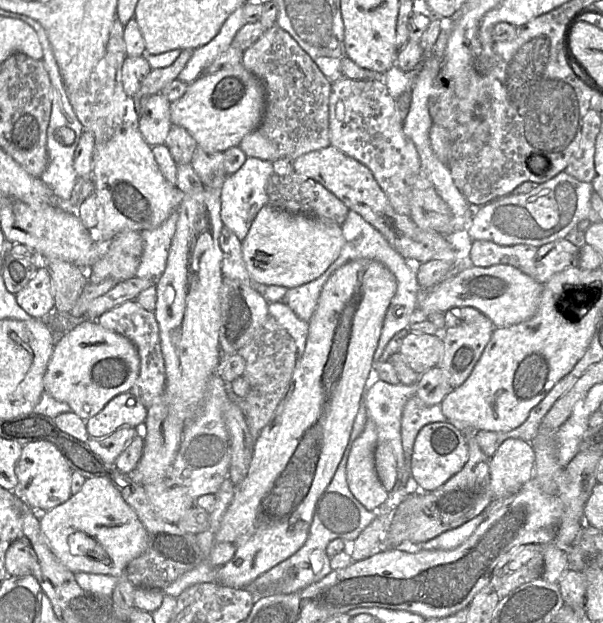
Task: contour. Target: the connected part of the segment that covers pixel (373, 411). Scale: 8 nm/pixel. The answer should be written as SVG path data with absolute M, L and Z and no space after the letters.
M376 380L366 391L364 402L367 410L368 419L371 420L377 430L378 443L384 442L391 447L397 463L397 480L392 492L396 492L400 486L406 485L410 477L409 466L404 458L401 441L401 420L402 413L407 401L417 393L418 385L391 385L381 380Z

